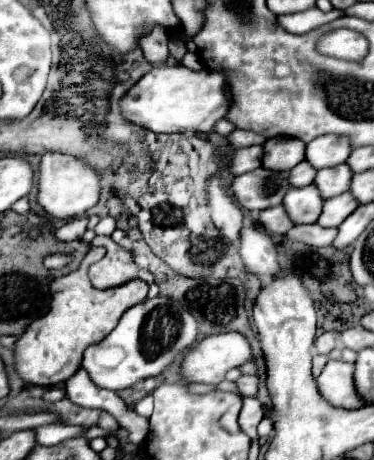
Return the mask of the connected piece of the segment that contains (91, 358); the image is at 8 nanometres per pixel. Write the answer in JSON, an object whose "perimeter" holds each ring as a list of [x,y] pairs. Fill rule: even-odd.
{"perimeter":[[[172,297],[144,299],[130,307],[116,329],[98,345],[84,351],[82,369],[86,369],[92,381],[110,391],[122,391],[134,387],[138,381],[158,377],[164,373],[182,353],[194,347],[198,335],[198,321],[186,303]]]}

